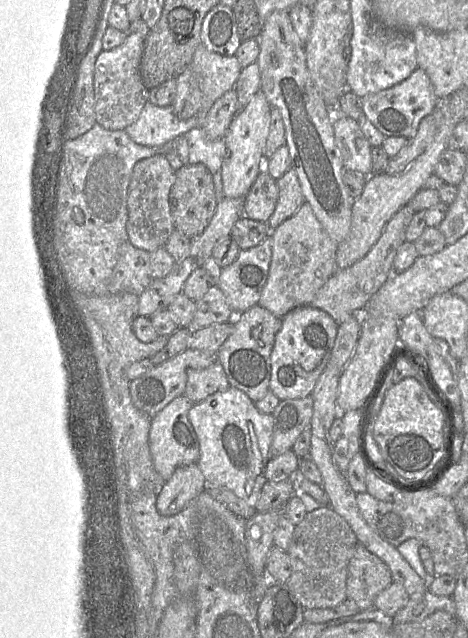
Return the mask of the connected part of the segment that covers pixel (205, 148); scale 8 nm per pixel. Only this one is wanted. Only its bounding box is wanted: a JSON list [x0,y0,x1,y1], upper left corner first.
[184,126,225,202]

